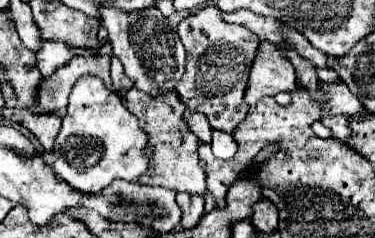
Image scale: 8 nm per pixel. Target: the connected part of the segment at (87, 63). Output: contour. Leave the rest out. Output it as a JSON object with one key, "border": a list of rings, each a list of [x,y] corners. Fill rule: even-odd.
{"border":[[[74,55],[66,65],[56,69],[50,77],[42,77],[34,109],[36,113],[58,113],[68,107],[68,95],[74,87],[74,83],[84,75],[96,75],[104,81],[108,89],[112,89],[110,79],[110,55]]]}

